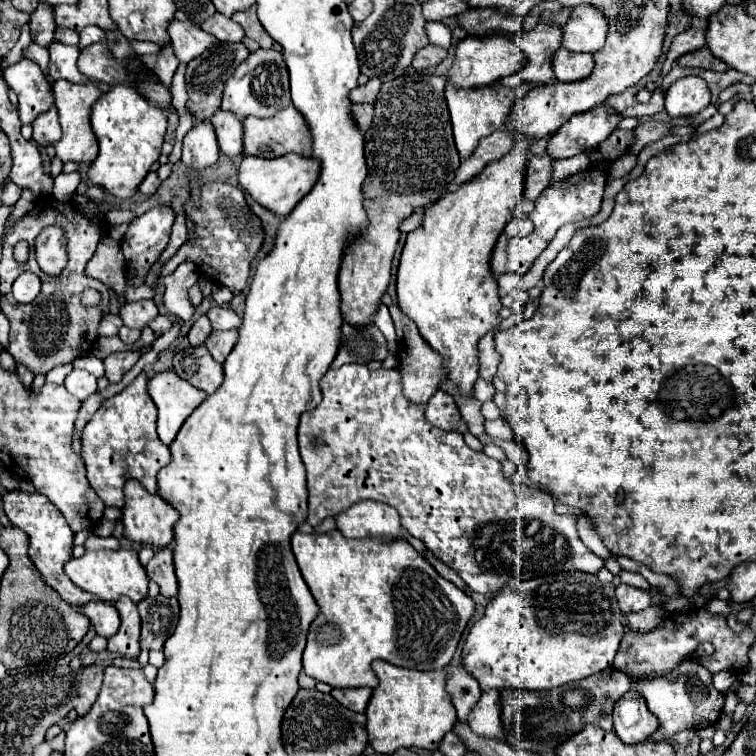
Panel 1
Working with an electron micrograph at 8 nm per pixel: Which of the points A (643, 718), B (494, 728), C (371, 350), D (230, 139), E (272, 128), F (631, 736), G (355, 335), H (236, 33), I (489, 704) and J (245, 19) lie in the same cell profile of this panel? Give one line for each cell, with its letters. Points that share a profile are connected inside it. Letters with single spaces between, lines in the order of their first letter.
A F
B I
C G
D
E
H
J

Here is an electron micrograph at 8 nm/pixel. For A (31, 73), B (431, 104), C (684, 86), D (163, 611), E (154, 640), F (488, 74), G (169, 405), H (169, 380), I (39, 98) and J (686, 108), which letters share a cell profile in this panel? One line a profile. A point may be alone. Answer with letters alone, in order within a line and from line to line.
A I
B
C J
D E
F
G H

